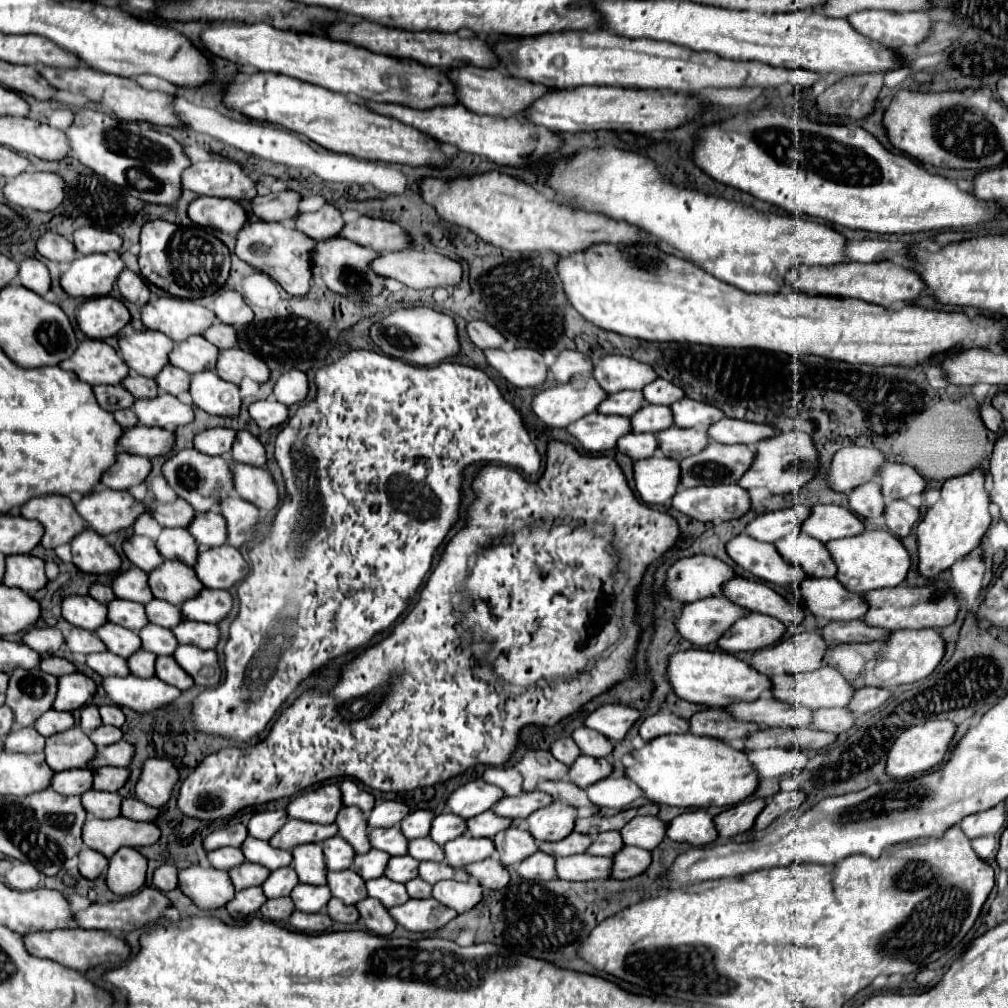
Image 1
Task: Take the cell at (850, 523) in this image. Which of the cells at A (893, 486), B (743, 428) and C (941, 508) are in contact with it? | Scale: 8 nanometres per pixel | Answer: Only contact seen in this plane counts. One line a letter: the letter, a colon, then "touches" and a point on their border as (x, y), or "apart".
A: apart
B: apart
C: apart

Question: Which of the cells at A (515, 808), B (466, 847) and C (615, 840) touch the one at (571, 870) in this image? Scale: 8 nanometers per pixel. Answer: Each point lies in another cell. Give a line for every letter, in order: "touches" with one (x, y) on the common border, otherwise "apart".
A: apart
B: apart
C: touches (597, 855)

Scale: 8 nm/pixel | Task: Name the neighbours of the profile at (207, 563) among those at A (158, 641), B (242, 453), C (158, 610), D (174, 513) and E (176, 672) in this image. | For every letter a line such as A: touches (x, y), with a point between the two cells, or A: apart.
A: apart
B: apart
C: apart
D: apart
E: apart

